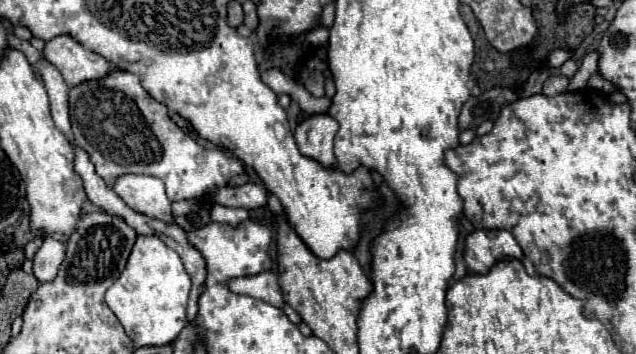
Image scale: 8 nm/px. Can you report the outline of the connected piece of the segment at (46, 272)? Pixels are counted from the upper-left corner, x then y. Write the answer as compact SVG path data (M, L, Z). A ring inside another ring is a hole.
M45 238L43 246L33 258L33 276L45 284L57 276L57 270L65 258L65 244L55 238Z

